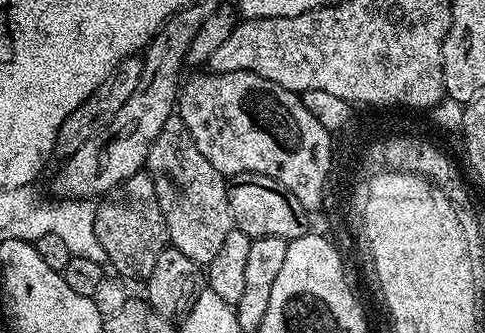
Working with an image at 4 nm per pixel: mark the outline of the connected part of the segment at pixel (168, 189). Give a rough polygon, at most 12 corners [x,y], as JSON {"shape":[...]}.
{"shape":[[177,113],[144,170],[169,246],[210,263],[235,230],[228,183]]}

